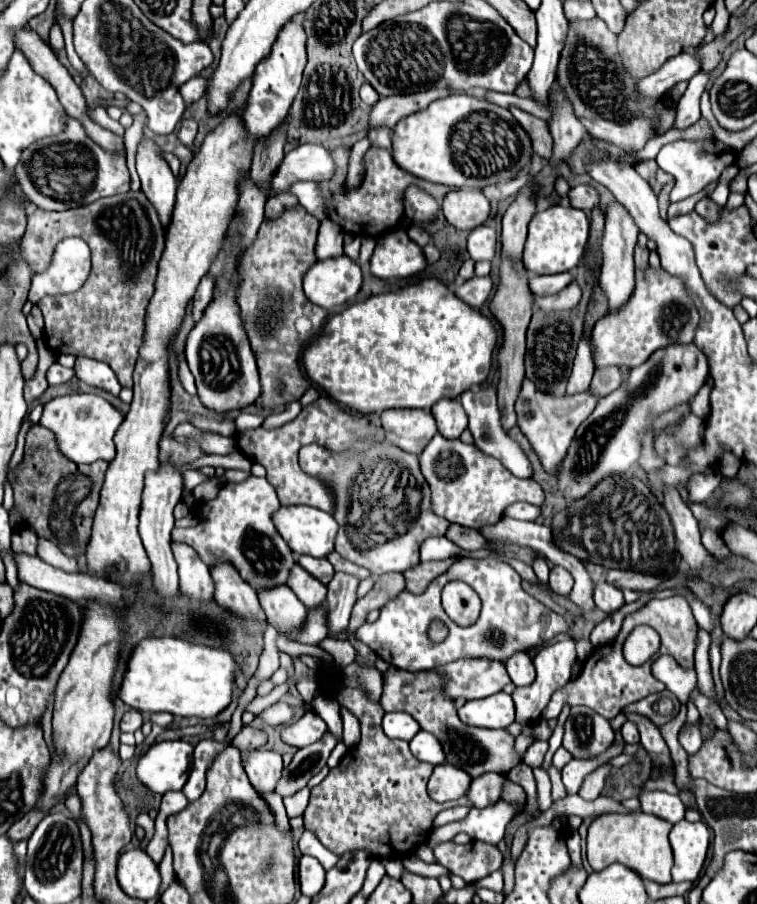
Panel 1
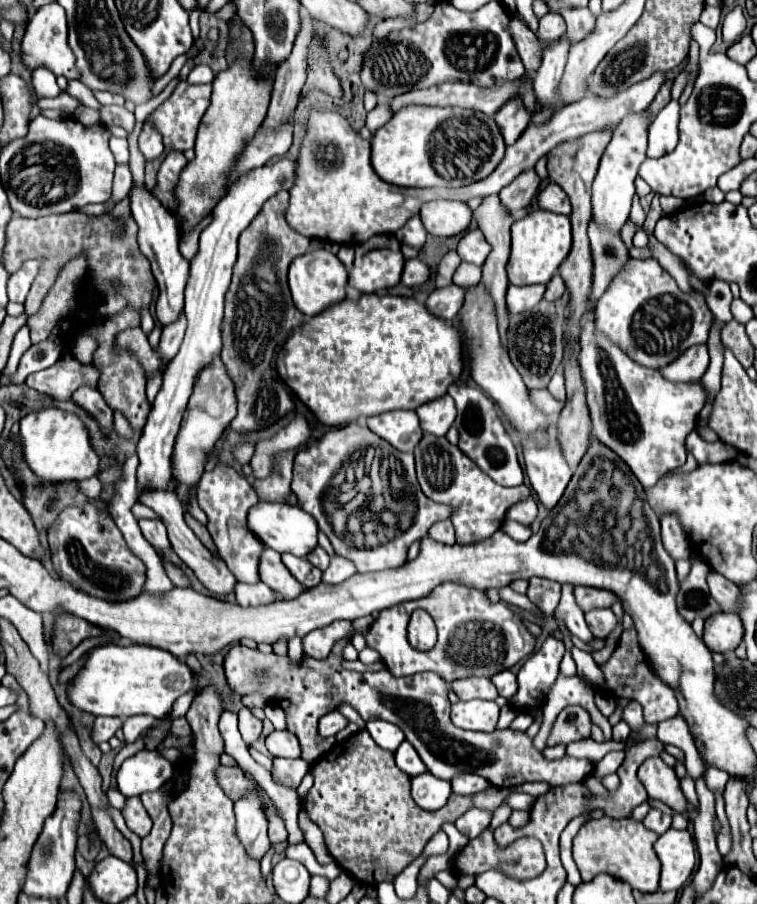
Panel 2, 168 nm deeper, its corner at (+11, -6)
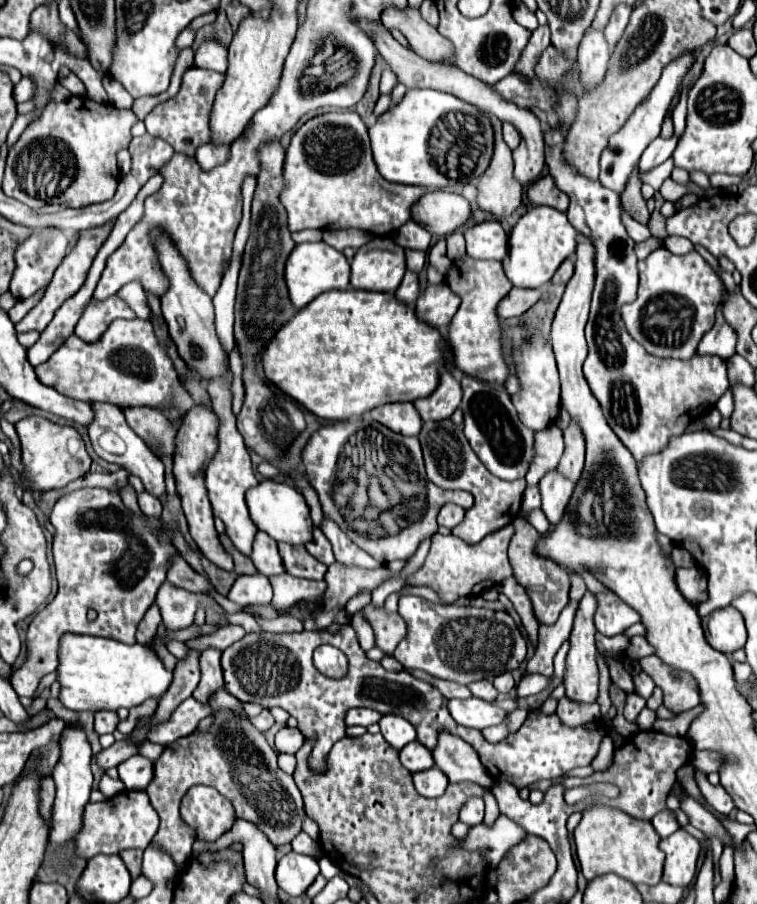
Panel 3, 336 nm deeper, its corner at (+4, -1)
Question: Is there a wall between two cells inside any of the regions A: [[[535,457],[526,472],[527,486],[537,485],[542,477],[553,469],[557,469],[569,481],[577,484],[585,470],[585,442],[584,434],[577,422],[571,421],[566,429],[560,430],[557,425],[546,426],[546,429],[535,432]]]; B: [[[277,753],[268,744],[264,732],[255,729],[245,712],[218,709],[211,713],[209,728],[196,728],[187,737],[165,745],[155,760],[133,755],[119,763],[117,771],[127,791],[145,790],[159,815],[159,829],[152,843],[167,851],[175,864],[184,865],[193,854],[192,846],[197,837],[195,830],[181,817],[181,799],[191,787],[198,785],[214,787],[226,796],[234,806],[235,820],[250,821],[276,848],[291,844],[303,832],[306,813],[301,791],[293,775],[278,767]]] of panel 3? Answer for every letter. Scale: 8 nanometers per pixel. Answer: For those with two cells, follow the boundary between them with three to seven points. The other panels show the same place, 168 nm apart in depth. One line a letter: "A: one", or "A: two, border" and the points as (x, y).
A: two, border (563, 430), (562, 440), (564, 448), (557, 462), (557, 468)
B: two, border (153, 760), (153, 777), (145, 787), (145, 790)

